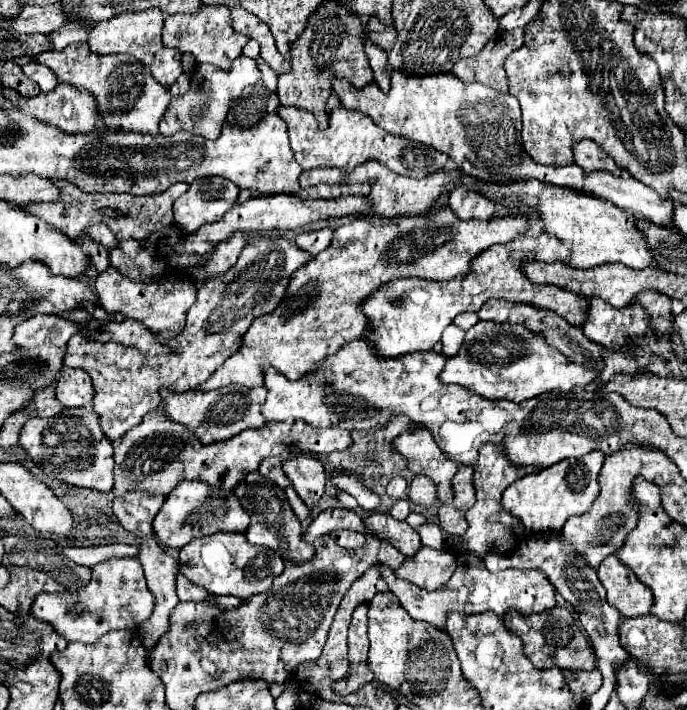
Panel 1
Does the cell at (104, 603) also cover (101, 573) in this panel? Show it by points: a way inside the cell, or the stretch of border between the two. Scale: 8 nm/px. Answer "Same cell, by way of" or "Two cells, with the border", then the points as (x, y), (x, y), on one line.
Same cell, by way of (103, 595)

